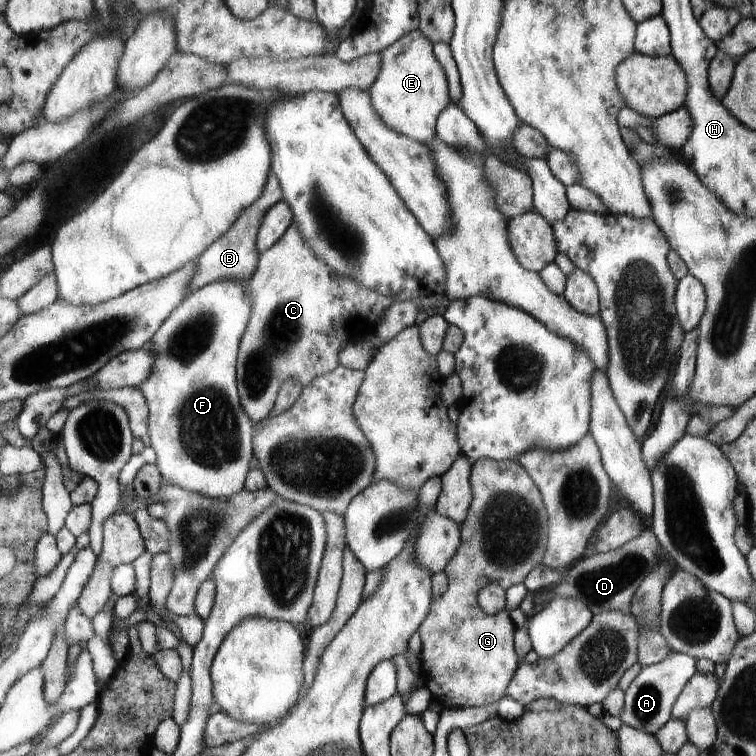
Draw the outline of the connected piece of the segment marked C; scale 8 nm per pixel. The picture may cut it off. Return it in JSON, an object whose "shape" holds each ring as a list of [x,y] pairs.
{"shape":[[[296,223],[289,226],[276,245],[261,252],[257,267],[245,287],[251,294],[253,308],[250,322],[238,344],[236,377],[241,405],[254,425],[274,410],[279,389],[286,381],[295,379],[304,388],[313,379],[332,373],[339,365],[340,349],[355,336],[364,336],[366,331],[376,330],[391,304],[398,302],[394,295],[382,294],[380,291],[365,287],[356,279],[337,275],[327,262],[315,255]]]}

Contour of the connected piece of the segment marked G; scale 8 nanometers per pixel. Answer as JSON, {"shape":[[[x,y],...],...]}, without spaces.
{"shape":[[[481,458],[472,462],[470,482],[472,504],[464,524],[460,526],[461,537],[456,554],[444,570],[448,577],[448,586],[444,592],[435,593],[436,598],[433,598],[429,614],[417,630],[422,641],[419,654],[421,681],[424,688],[430,690],[432,700],[444,709],[481,706],[491,708],[505,695],[509,682],[520,668],[518,652],[514,652],[514,624],[506,609],[493,615],[484,613],[477,603],[477,595],[486,583],[496,582],[504,590],[514,584],[522,584],[532,570],[541,564],[547,552],[549,516],[540,488],[521,463]]]}

